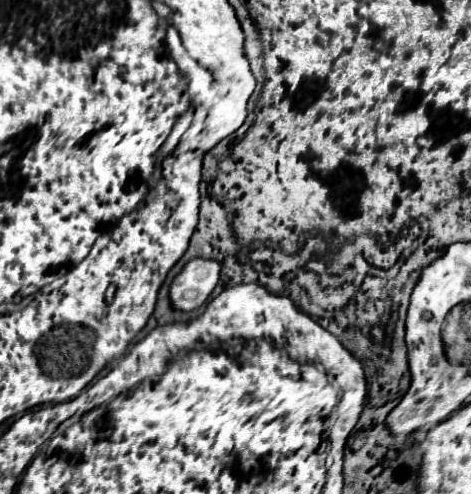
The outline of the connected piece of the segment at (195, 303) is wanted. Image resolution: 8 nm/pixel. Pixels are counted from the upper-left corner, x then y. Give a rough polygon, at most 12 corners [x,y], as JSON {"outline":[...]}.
{"outline":[[194,257],[174,277],[170,301],[192,313],[210,301],[222,261]]}

